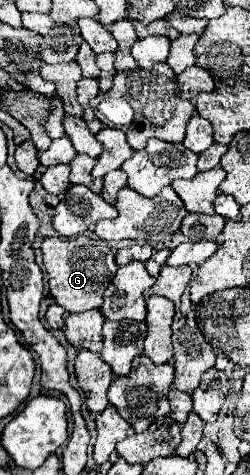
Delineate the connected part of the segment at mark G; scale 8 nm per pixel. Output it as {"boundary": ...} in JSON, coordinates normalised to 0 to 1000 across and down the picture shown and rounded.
{"boundary":[[[312,497],[280,505],[248,501],[184,501],[160,518],[176,564],[192,573],[200,623],[248,644],[264,657],[344,657],[408,644],[408,619],[440,602],[472,560],[456,552],[456,535],[424,509],[376,505],[352,497]]]}

